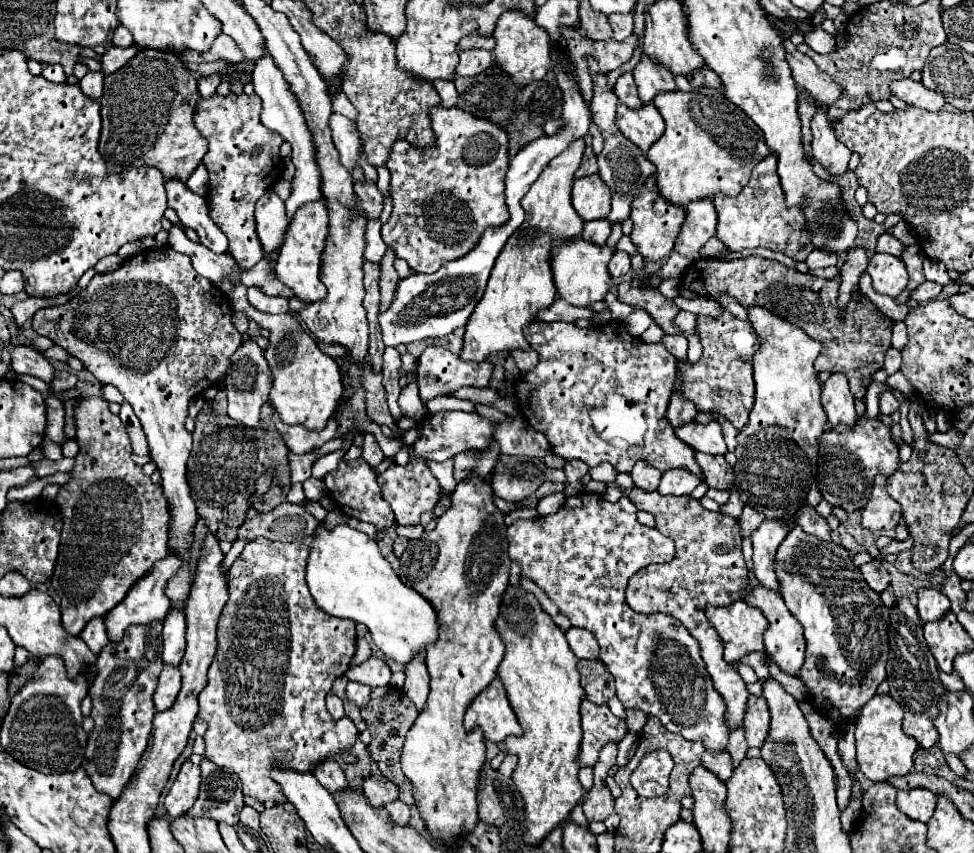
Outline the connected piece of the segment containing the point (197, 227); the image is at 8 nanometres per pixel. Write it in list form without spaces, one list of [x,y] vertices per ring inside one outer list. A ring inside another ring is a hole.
[[[177,179],[165,181],[165,191],[167,191],[169,207],[177,211],[177,215],[185,227],[193,229],[199,235],[199,243],[215,253],[225,253],[227,237],[211,221],[205,197],[191,193],[185,187],[185,183],[177,181]]]

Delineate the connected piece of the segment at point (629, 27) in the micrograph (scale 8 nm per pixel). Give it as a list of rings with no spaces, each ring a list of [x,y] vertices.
[[[611,15],[609,25],[613,29],[613,39],[623,41],[633,33],[633,15]]]

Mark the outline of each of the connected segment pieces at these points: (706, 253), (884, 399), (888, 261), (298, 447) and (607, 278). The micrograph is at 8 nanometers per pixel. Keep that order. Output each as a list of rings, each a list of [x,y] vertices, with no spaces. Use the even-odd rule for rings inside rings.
[[[712,237],[700,250],[700,256],[702,258],[720,258],[723,254],[726,254],[728,248],[717,239]]]
[[[887,389],[883,395],[881,395],[881,415],[891,415],[899,409],[899,401],[895,399],[895,395]]]
[[[875,253],[869,261],[867,273],[873,279],[873,289],[881,295],[897,297],[907,287],[907,271],[899,257]]]
[[[273,415],[273,421],[275,421],[287,449],[295,455],[309,453],[313,449],[319,449],[329,439],[335,439],[337,437],[337,425],[339,425],[337,415],[329,419],[329,423],[323,431],[307,431],[305,427],[283,427],[283,423],[279,423],[277,415]]]
[[[561,239],[551,247],[551,273],[553,283],[561,297],[577,307],[587,307],[589,303],[603,301],[605,293],[611,287],[611,275],[607,271],[607,263],[611,259],[611,249],[607,245],[595,245],[585,239]]]

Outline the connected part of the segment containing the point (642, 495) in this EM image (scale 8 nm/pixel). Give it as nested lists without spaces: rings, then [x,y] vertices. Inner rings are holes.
[[[633,487],[631,493],[629,493],[629,499],[635,503],[637,509],[643,509],[647,513],[651,513],[655,517],[655,527],[669,539],[675,541],[675,559],[667,565],[647,565],[643,569],[639,569],[627,583],[627,603],[629,607],[633,607],[633,611],[637,613],[643,613],[643,615],[651,615],[651,613],[665,613],[665,615],[671,615],[675,619],[679,619],[687,631],[697,639],[699,643],[699,649],[701,649],[701,657],[703,657],[703,663],[707,667],[707,673],[713,681],[713,687],[715,691],[723,697],[727,709],[725,709],[725,723],[727,727],[733,731],[733,729],[739,729],[743,725],[743,715],[745,715],[745,709],[747,709],[747,687],[741,679],[741,675],[737,673],[737,669],[729,663],[723,661],[723,645],[721,645],[721,639],[717,635],[717,631],[709,625],[707,617],[705,617],[705,609],[709,605],[713,607],[727,607],[729,603],[735,603],[741,599],[741,591],[747,587],[749,583],[749,573],[747,573],[747,567],[745,567],[745,561],[743,561],[743,553],[741,553],[741,533],[739,533],[739,523],[737,519],[729,517],[729,515],[723,515],[723,513],[711,513],[707,509],[701,507],[701,503],[689,495],[683,495],[683,497],[669,497],[669,495],[661,495],[657,491],[653,493],[645,493],[645,491],[639,491],[639,487]]]

